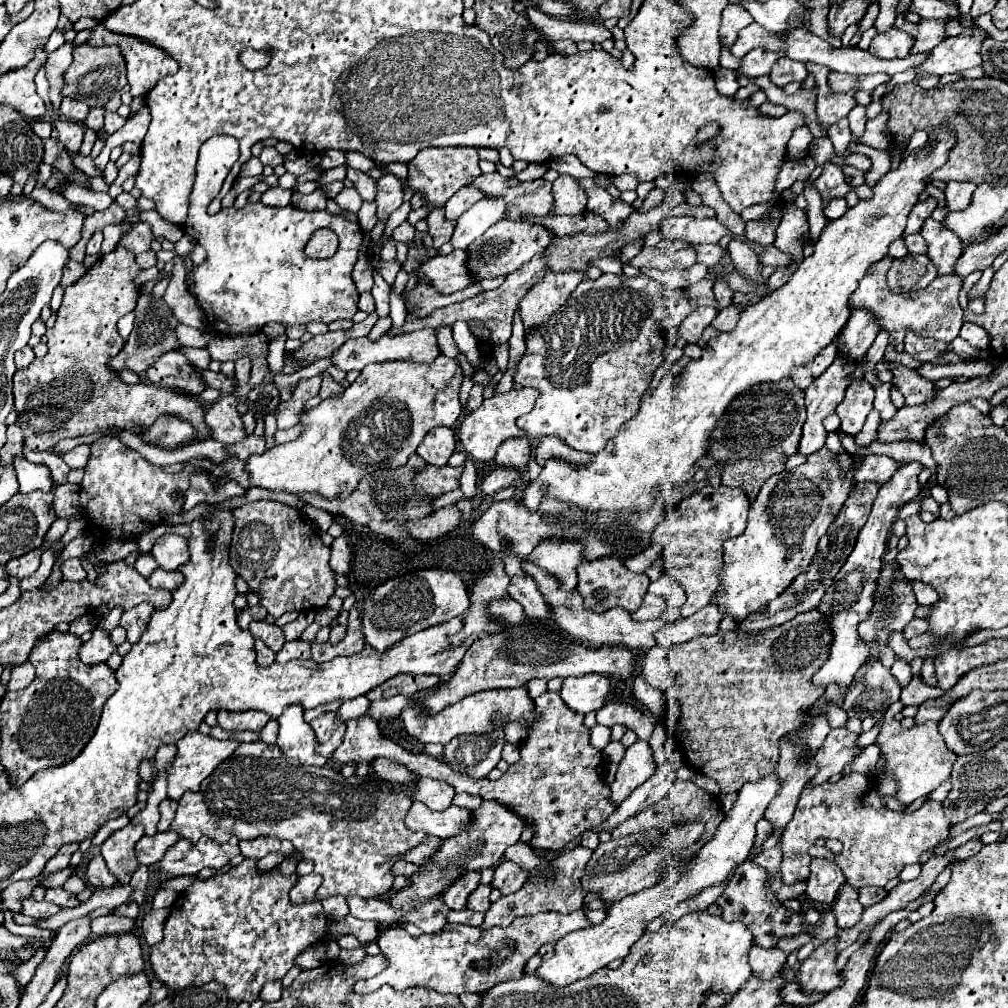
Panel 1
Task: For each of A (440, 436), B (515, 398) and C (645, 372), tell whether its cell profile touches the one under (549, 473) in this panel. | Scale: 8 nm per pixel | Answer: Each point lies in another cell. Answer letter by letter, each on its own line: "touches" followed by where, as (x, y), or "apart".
A: apart
B: apart
C: touches (619, 428)

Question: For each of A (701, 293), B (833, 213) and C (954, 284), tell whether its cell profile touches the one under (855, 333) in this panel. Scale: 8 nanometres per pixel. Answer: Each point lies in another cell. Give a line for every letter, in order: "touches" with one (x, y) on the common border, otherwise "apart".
A: apart
B: apart
C: touches (869, 311)

